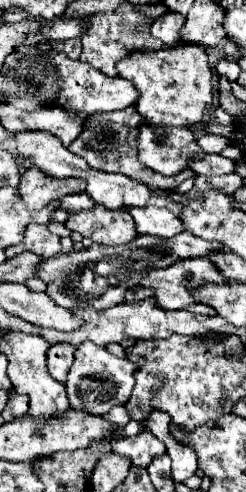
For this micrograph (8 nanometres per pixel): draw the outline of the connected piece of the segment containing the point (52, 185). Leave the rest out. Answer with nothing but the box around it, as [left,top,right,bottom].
[18,168,86,210]

